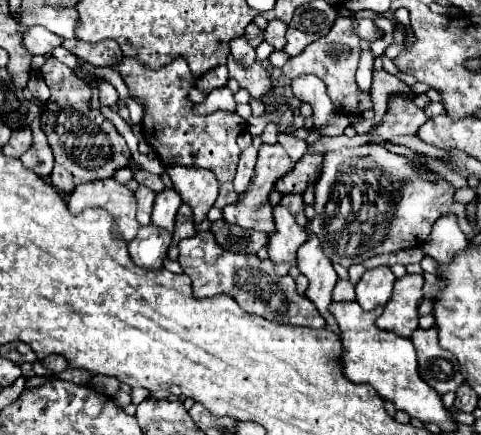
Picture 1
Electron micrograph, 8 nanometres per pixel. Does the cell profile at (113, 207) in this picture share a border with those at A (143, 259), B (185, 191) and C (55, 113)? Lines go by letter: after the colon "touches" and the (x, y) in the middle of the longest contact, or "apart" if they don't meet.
A: touches (135, 235)
B: apart
C: touches (90, 181)

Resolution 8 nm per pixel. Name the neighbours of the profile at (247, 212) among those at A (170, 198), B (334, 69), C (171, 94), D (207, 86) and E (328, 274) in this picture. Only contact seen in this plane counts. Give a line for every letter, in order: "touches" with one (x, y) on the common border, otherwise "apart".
A: apart
B: apart
C: touches (232, 203)
D: apart
E: apart

